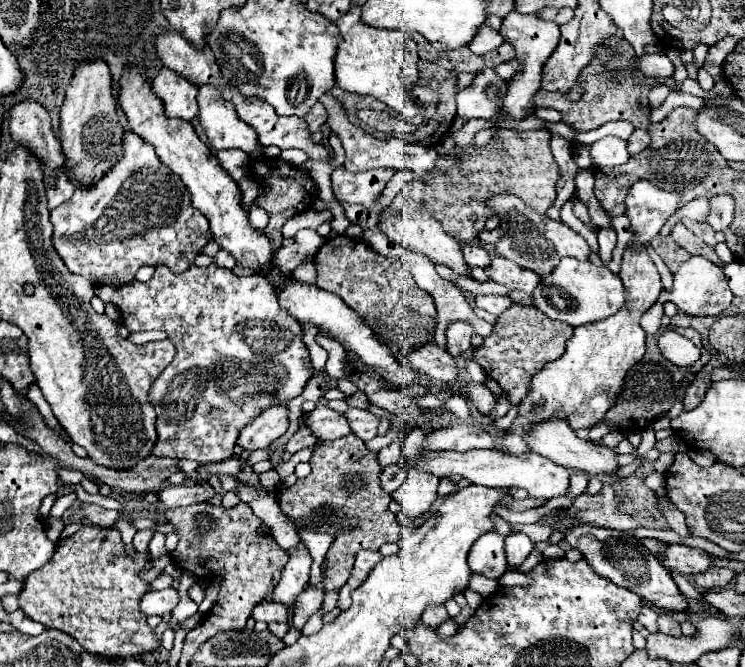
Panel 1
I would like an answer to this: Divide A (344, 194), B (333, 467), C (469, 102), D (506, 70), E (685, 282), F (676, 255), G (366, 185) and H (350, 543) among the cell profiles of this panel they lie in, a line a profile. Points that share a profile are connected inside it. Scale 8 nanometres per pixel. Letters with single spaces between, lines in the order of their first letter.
A G
B H
C
D
E
F

